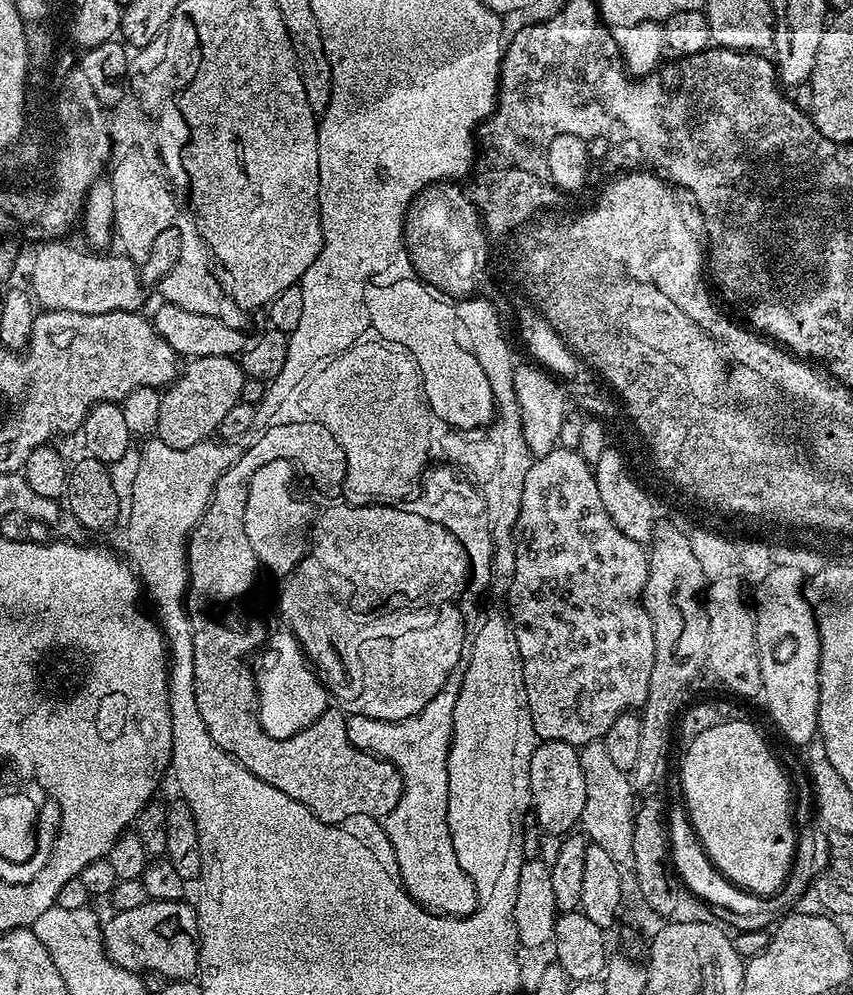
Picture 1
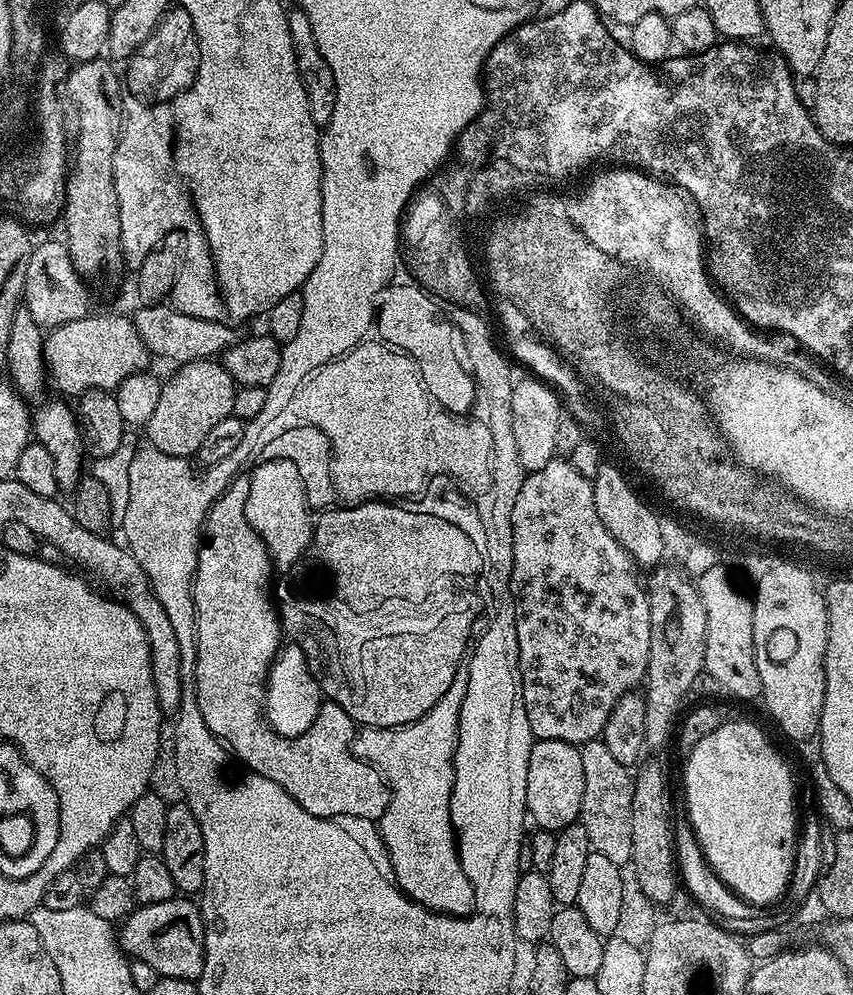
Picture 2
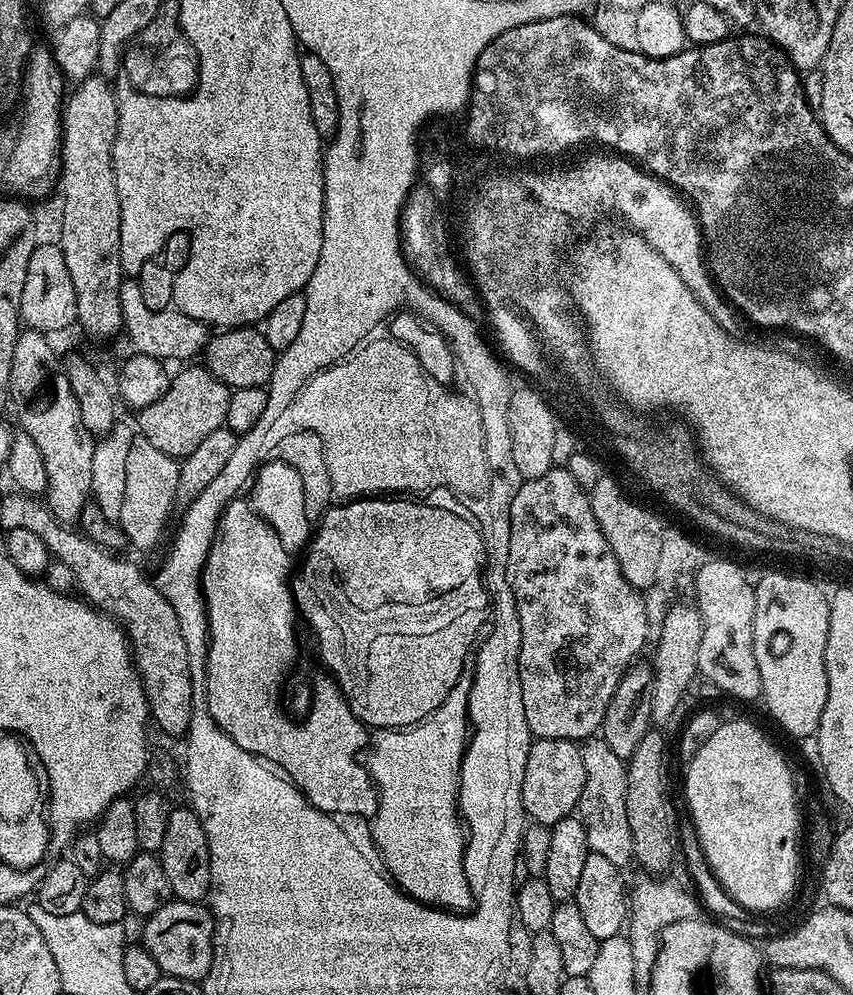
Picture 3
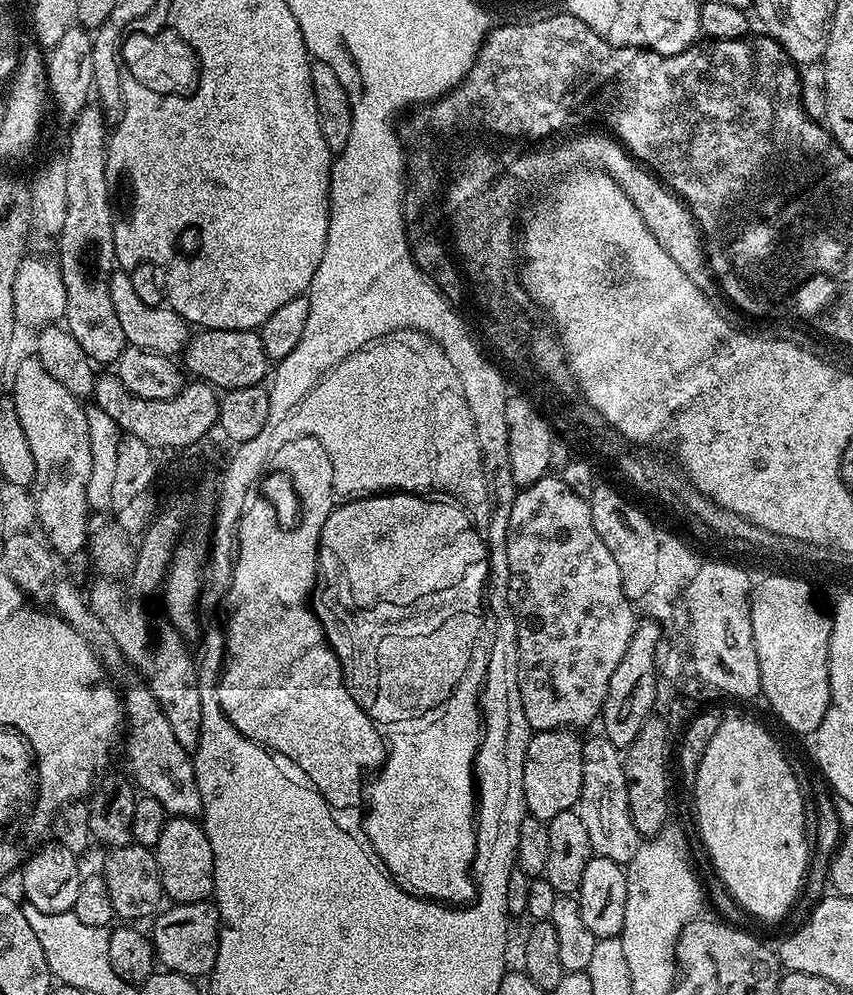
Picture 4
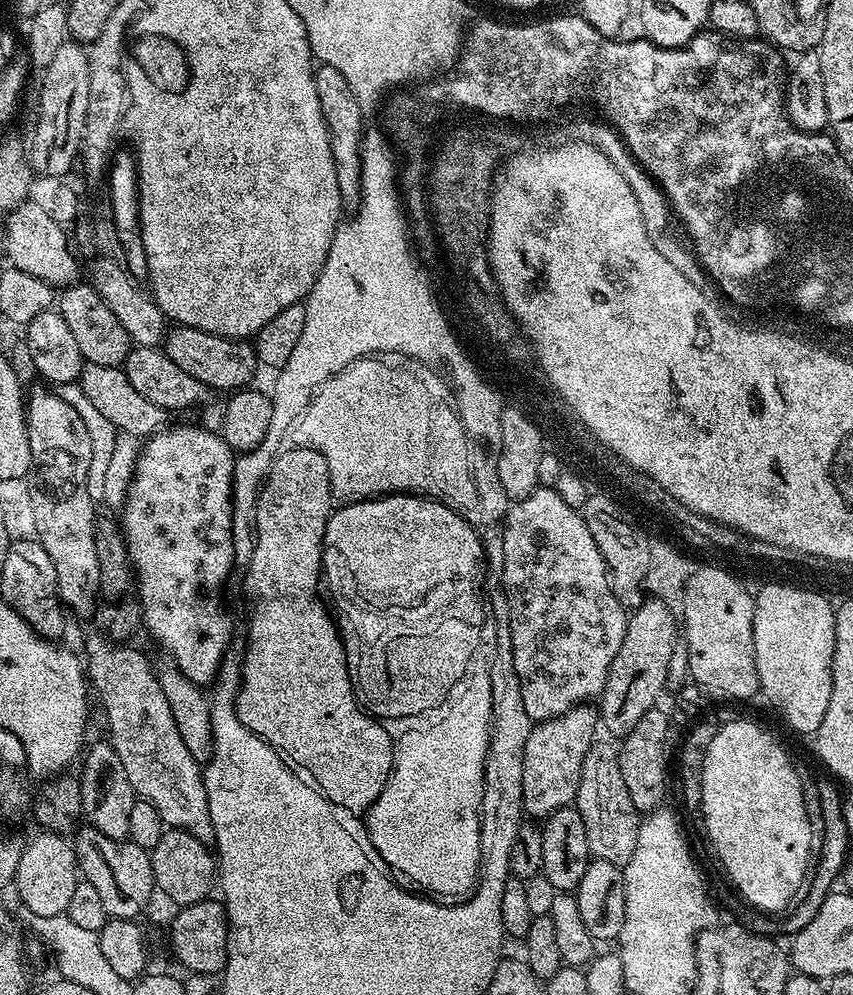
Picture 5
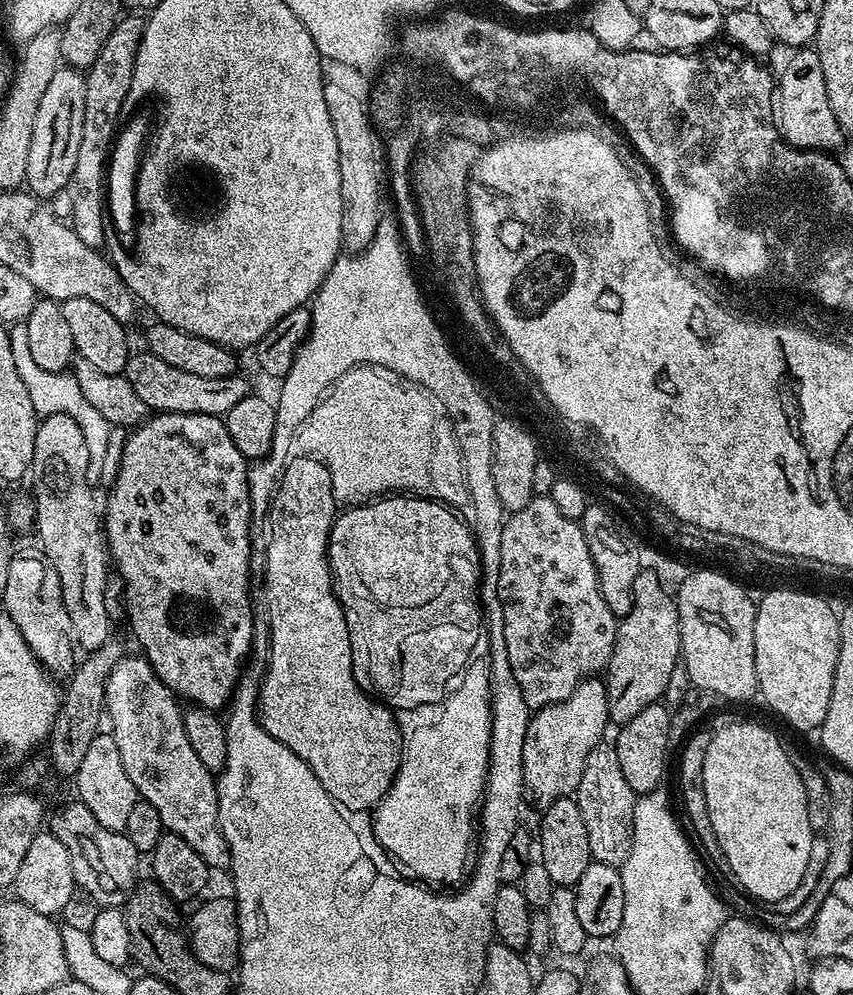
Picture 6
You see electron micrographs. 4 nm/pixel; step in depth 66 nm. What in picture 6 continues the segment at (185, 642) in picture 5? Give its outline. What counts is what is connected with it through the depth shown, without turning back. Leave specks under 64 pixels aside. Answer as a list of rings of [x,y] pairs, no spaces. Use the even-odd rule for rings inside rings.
[[[157,412],[149,415],[144,423],[137,424],[135,428],[131,429],[128,434],[128,439],[124,442],[124,449],[122,450],[122,458],[120,459],[120,468],[116,471],[116,480],[110,486],[112,492],[108,496],[108,513],[105,511],[102,516],[102,529],[106,541],[106,547],[110,553],[111,563],[114,565],[115,571],[124,579],[124,594],[122,597],[122,605],[128,611],[128,624],[132,627],[132,632],[136,635],[136,640],[140,643],[139,651],[143,657],[148,660],[150,666],[156,673],[157,678],[174,692],[181,701],[187,702],[189,705],[197,708],[208,708],[211,710],[220,710],[231,701],[237,685],[241,681],[242,670],[240,667],[244,664],[244,659],[248,656],[248,651],[252,648],[252,604],[248,601],[248,571],[252,568],[252,536],[248,531],[254,527],[252,519],[252,499],[248,493],[248,470],[249,461],[244,459],[244,455],[238,450],[238,446],[234,446],[234,438],[230,438],[228,428],[225,426],[223,419],[218,416],[207,416],[206,414],[178,414],[177,412]]]

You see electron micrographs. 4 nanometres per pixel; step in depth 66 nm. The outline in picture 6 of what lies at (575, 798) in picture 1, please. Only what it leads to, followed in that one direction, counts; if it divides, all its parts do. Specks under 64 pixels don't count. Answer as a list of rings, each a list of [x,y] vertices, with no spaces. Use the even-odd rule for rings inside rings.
[[[600,678],[582,680],[574,694],[570,694],[570,698],[535,709],[531,713],[526,742],[522,745],[522,774],[527,799],[533,800],[538,806],[537,809],[548,808],[554,802],[571,797],[575,793],[577,786],[582,782],[582,770],[586,770],[586,758],[590,758],[590,750],[594,750],[594,746],[598,746],[605,739],[604,731],[607,728],[610,728],[610,721],[606,683]]]

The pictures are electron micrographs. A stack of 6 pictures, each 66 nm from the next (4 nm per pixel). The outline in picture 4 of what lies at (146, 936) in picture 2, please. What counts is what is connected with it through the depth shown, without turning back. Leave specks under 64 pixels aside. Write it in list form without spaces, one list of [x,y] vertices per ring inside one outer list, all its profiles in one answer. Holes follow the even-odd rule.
[[[173,903],[168,907],[151,921],[150,939],[157,961],[169,972],[177,972],[189,978],[207,977],[216,964],[220,941],[220,915],[216,912],[215,903]]]

